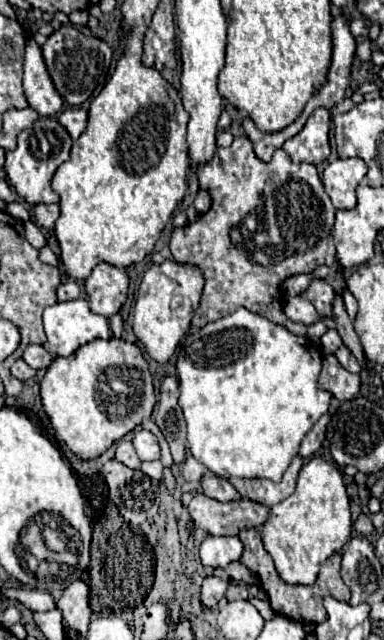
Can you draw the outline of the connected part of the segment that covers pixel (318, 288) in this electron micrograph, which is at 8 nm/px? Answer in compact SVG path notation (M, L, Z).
M315 278L309 288L305 290L305 298L315 306L315 310L321 314L321 316L333 316L333 310L331 310L331 300L333 300L335 292L331 288L331 284L323 278Z

